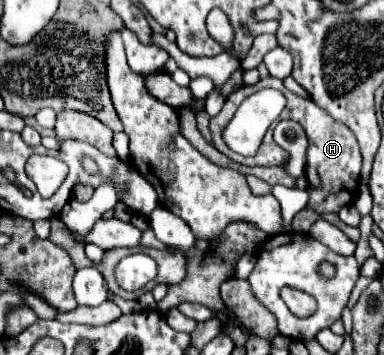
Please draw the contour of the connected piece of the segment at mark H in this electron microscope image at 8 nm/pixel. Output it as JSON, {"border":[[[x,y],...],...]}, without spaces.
{"border":[[[276,77],[260,79],[256,85],[238,89],[236,93],[230,95],[230,99],[226,99],[222,111],[220,111],[216,117],[212,117],[212,121],[210,121],[210,131],[212,131],[214,147],[216,147],[218,151],[222,151],[224,155],[228,155],[232,161],[242,163],[242,165],[264,165],[264,167],[266,167],[266,165],[280,165],[282,161],[288,159],[288,153],[286,153],[284,149],[262,149],[262,147],[272,147],[272,145],[274,145],[274,141],[272,141],[272,129],[268,129],[268,133],[264,135],[264,141],[262,141],[258,153],[252,155],[252,157],[244,157],[244,155],[238,155],[238,153],[230,151],[228,145],[224,143],[224,139],[222,139],[222,131],[224,131],[224,127],[230,123],[230,119],[234,117],[238,105],[240,105],[248,95],[252,95],[252,93],[256,93],[256,91],[260,91],[260,89],[266,89],[266,87],[276,87],[276,89],[280,89],[280,91],[286,95],[288,103],[286,103],[286,109],[282,111],[280,117],[282,117],[282,119],[294,119],[294,121],[298,121],[298,123],[304,127],[304,131],[306,131],[306,135],[308,135],[308,139],[310,139],[310,147],[308,147],[308,153],[306,153],[306,155],[308,155],[306,177],[308,177],[308,181],[310,181],[310,205],[308,205],[308,207],[312,207],[312,209],[316,209],[316,211],[320,211],[320,213],[328,213],[328,211],[334,211],[334,213],[336,213],[340,207],[350,205],[350,203],[356,199],[356,193],[358,193],[360,167],[362,167],[362,155],[360,155],[360,147],[358,147],[358,141],[356,141],[354,133],[352,133],[346,125],[334,121],[334,119],[332,119],[324,109],[320,109],[312,99],[304,99],[304,97],[288,91],[288,89],[284,87],[284,83],[282,83],[280,79],[276,79]]]}

